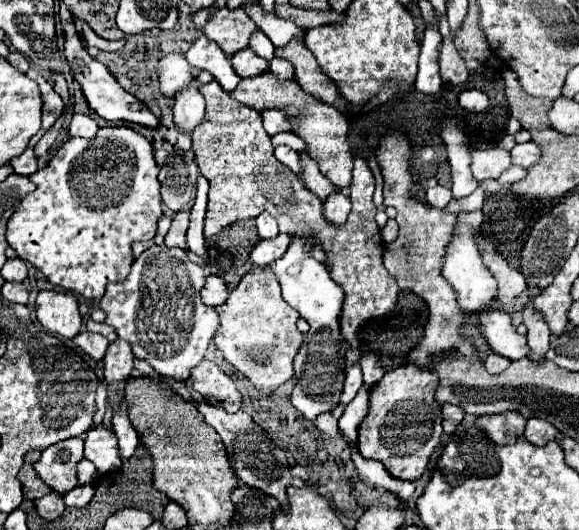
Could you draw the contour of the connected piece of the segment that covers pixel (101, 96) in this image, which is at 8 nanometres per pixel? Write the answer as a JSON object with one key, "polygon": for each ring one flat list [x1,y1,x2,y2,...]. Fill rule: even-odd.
{"polygon":[[60,19,60,21,62,21,62,29,64,29,64,39,66,39,66,43,64,43,64,57,66,57,66,61,68,61,70,69,72,69,74,79,82,87,82,93,84,93,84,97,88,101,88,107,96,115,100,115,102,119,106,119,106,121,132,121,132,123,140,123,140,125,146,125,146,127,156,127,158,125,158,117,154,117,134,95,126,93,118,85,118,81,112,77,112,73,100,61,92,59,86,53,84,45,80,41,80,35,78,35,78,31,74,27,74,23,66,21,66,19]]}

